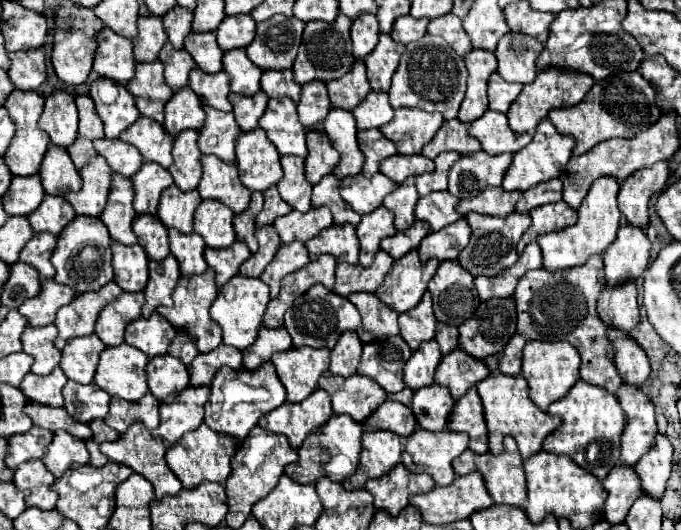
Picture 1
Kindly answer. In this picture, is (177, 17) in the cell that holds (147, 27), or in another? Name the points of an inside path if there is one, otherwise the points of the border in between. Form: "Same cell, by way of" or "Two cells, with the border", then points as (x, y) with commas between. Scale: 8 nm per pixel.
Two cells, with the border (162, 17), (162, 22), (164, 28), (166, 29), (166, 34), (168, 35), (169, 41)

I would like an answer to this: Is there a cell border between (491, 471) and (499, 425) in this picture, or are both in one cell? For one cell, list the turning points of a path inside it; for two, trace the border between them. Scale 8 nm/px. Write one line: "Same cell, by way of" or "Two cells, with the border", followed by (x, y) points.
Two cells, with the border (489, 453), (499, 456), (504, 451), (505, 439), (512, 437), (516, 441), (523, 459)

